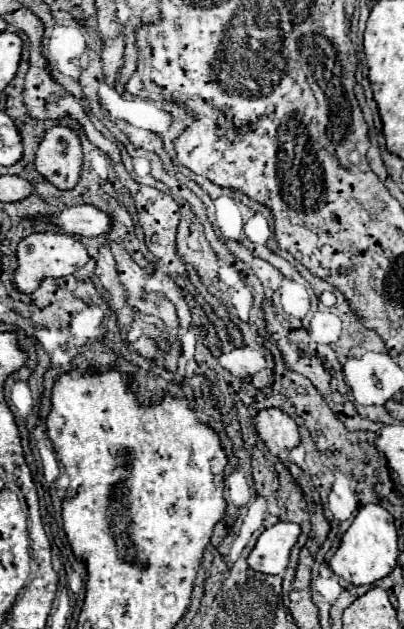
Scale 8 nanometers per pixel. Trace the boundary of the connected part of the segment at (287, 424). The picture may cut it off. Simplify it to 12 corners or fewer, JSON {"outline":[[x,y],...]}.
{"outline":[[279,408],[261,410],[253,424],[269,452],[301,482],[303,470],[287,462],[299,444],[297,424]]}

